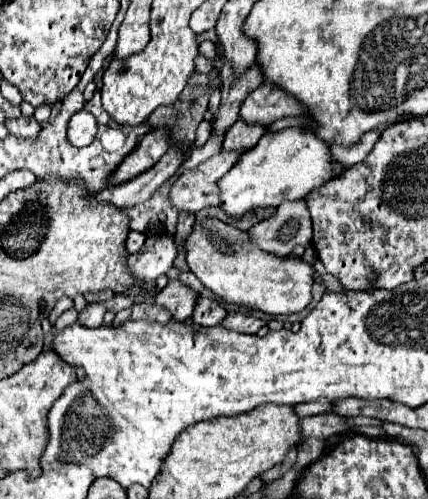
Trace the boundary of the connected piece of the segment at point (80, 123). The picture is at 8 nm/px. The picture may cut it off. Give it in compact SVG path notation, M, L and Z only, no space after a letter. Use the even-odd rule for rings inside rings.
M85 109L77 111L71 117L69 125L67 125L67 139L75 147L85 147L85 145L89 145L95 139L95 135L97 135L97 121L95 121L95 117L89 111L85 111Z

